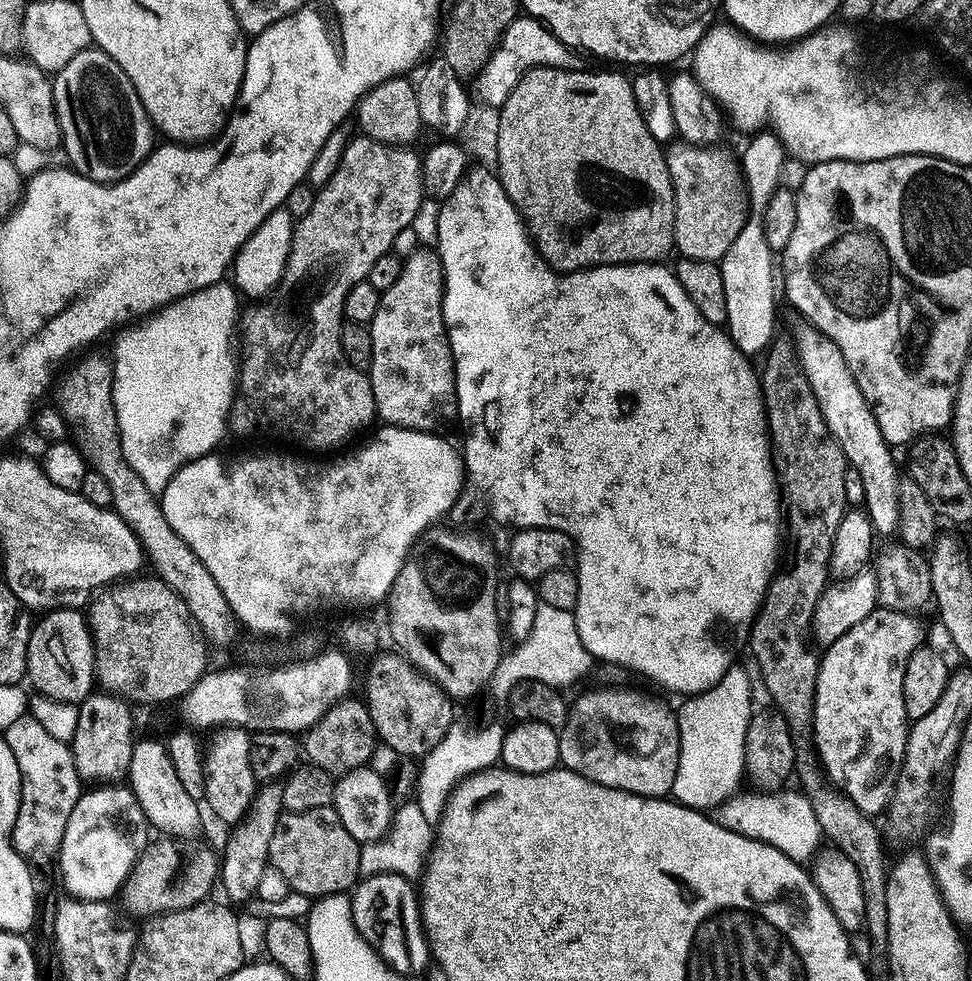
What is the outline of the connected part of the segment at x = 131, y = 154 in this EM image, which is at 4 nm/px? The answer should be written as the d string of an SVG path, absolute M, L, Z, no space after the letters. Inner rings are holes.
M95 46L83 48L81 52L74 54L74 58L70 58L70 62L66 62L66 66L62 66L60 72L55 73L51 83L53 104L56 107L56 118L60 128L85 128L90 136L104 136L104 140L96 137L96 144L92 144L92 148L96 148L96 156L92 156L92 168L96 168L96 176L114 176L117 180L122 180L152 151L152 121L149 120L148 112L142 106L130 78L126 78L122 66L118 66L118 62L110 58L110 54Z

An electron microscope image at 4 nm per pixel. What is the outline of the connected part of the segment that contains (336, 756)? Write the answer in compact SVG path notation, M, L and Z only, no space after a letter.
M345 698L335 704L330 711L322 717L322 719L315 725L315 727L308 729L306 735L302 740L302 752L306 757L308 755L307 763L314 768L321 768L326 770L334 778L345 776L348 772L355 768L363 768L369 763L375 748L378 745L378 737L376 734L376 727L368 713L367 703L363 699L352 700L353 698Z

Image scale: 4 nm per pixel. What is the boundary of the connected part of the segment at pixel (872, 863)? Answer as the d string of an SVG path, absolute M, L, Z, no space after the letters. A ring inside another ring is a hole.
M824 792L820 797L815 797L814 810L818 818L820 831L827 841L830 839L832 843L841 849L839 851L843 857L846 857L856 866L864 892L865 929L872 934L874 939L883 941L888 935L889 912L886 906L888 861L886 862L886 852L880 838L880 832L872 824L874 822L860 812L848 800L847 796L840 792L833 793Z

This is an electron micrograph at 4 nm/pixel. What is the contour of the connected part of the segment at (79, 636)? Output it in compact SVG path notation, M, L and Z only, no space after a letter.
M60 608L35 621L28 643L27 679L49 701L79 705L93 691L96 676L96 646L87 615L72 608Z

